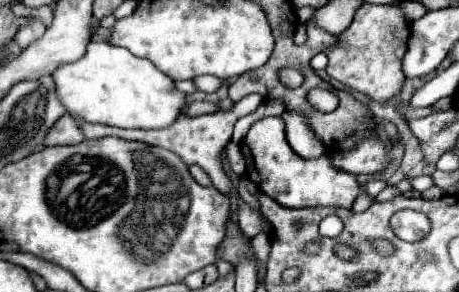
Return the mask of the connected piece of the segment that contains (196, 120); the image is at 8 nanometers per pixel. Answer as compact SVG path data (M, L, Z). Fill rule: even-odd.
M255 93L255 95L247 95L241 101L233 103L233 107L229 111L217 111L217 113L199 115L199 117L189 117L185 113L179 113L177 119L165 129L121 129L121 127L109 127L109 125L91 125L91 123L83 123L81 119L77 119L77 121L79 121L79 125L81 125L87 139L101 139L101 137L107 137L107 135L115 135L115 137L123 137L127 141L143 141L147 145L157 145L157 147L169 149L169 151L177 153L183 159L183 163L203 167L205 173L213 179L213 187L219 189L221 193L229 193L231 191L231 181L223 173L223 167L221 167L223 147L231 139L233 125L237 123L237 119L253 113L261 105L261 101L263 101L263 97Z

